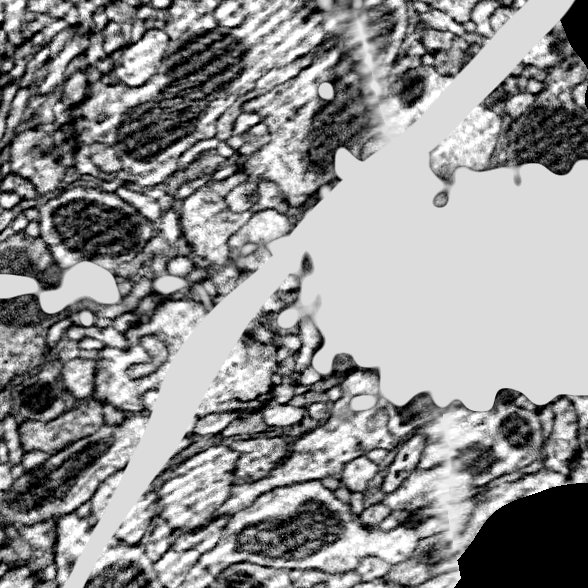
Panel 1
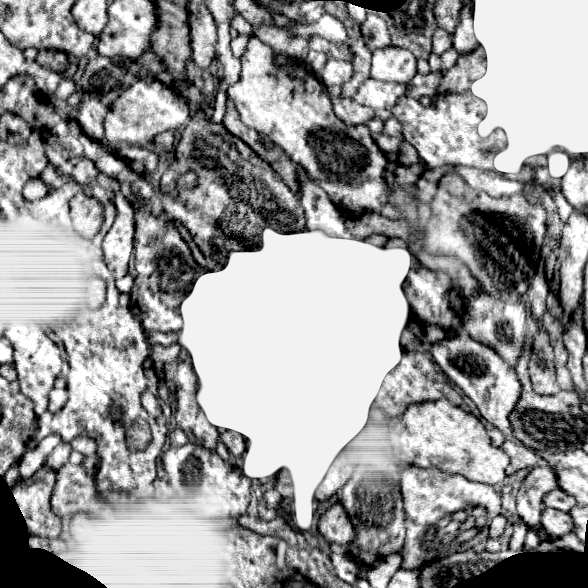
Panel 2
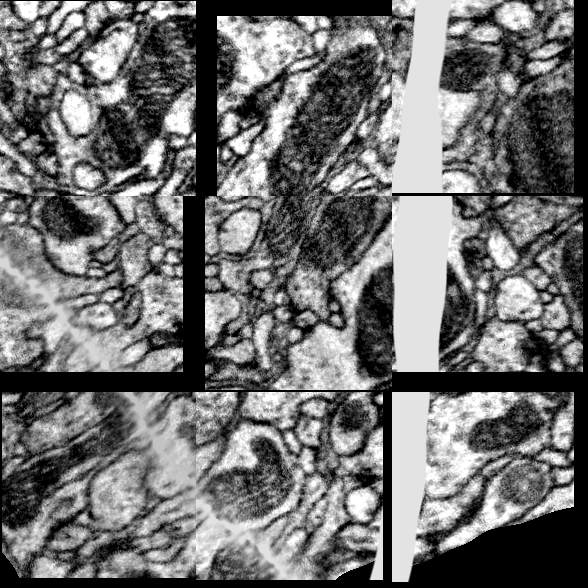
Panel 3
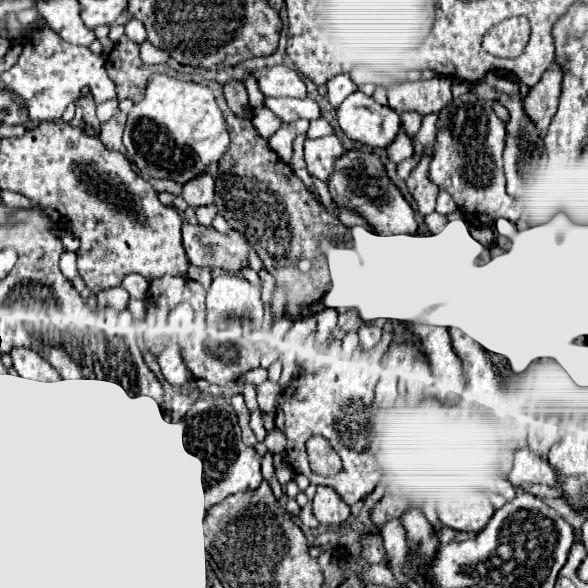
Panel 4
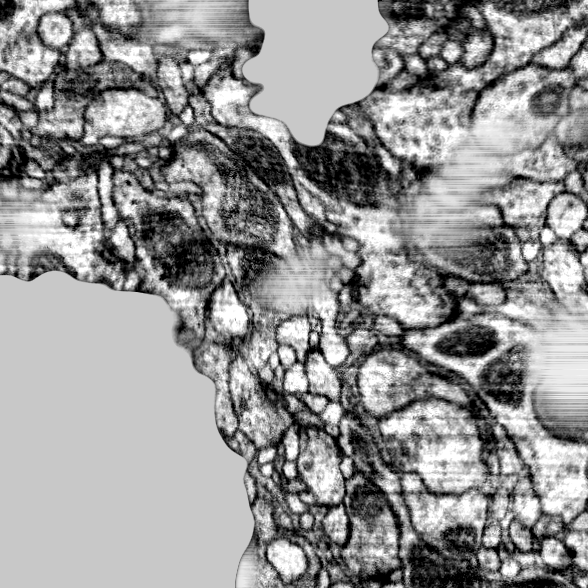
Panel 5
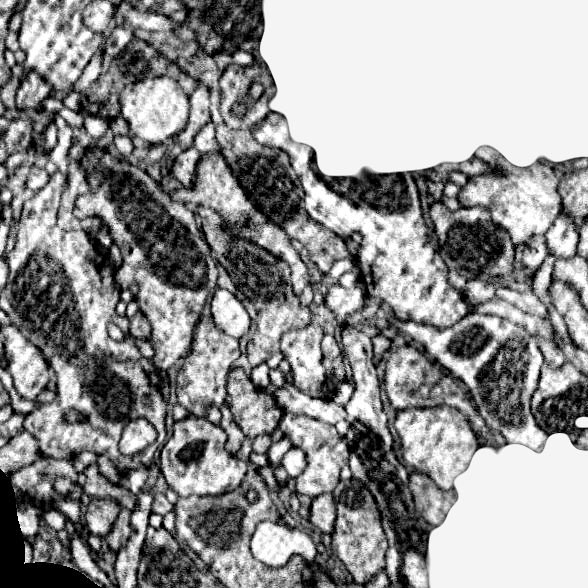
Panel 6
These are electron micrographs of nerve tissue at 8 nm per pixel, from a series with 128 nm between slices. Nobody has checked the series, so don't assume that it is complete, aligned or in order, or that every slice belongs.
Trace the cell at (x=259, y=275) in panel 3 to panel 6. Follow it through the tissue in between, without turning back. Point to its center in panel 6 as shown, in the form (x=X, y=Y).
(x=215, y=186)

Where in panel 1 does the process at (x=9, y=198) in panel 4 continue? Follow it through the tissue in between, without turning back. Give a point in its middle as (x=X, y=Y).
(x=334, y=19)

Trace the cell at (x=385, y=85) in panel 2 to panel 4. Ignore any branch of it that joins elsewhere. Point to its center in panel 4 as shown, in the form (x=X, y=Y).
(x=282, y=82)

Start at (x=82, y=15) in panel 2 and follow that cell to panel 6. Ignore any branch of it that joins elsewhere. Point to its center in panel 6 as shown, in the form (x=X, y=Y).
(x=99, y=13)

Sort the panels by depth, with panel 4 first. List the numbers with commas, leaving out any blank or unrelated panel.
4, 1, 3, 6, 5, 2

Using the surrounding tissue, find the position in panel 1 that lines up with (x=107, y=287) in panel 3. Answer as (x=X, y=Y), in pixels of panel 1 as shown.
(x=126, y=311)

